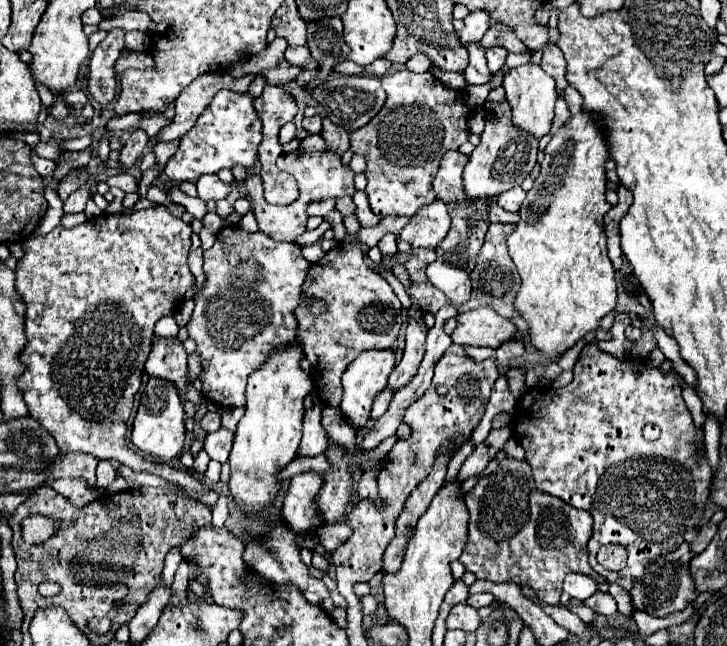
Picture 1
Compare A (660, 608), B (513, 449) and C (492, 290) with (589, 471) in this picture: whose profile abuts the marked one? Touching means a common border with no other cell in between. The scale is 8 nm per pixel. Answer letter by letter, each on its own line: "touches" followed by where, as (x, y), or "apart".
A: touches (650, 564)
B: touches (521, 446)
C: apart

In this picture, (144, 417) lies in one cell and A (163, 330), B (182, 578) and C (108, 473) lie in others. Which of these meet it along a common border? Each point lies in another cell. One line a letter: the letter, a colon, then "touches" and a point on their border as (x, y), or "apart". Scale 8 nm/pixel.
A: apart
B: apart
C: apart

